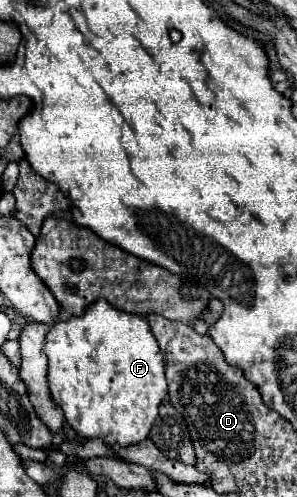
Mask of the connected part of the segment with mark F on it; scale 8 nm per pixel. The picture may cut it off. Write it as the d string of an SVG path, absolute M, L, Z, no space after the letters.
M97 300L81 316L59 320L45 336L43 354L49 360L47 382L55 404L65 412L69 426L83 438L101 438L105 444L131 446L147 438L159 404L167 396L163 374L163 354L149 328L147 318L113 308L107 300Z

